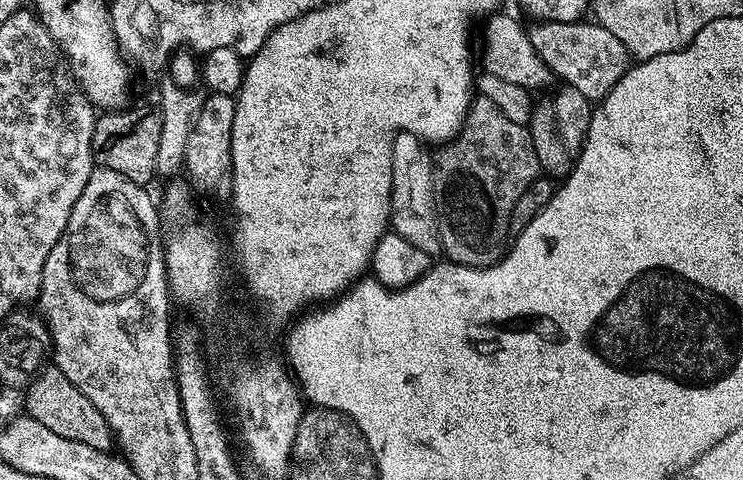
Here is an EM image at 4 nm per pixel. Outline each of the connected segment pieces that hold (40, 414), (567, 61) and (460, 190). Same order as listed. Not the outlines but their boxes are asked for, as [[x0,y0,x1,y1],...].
[[22,366,114,452],[530,22,630,102],[432,95,541,268]]

